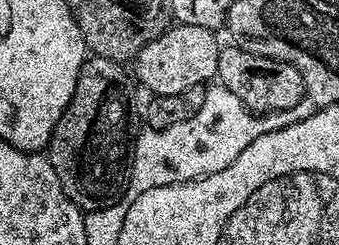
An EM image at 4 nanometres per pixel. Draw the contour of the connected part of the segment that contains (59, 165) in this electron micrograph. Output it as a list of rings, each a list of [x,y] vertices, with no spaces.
[[[88,57],[79,69],[73,96],[47,143],[46,157],[53,164],[53,172],[57,172],[57,180],[61,180],[65,196],[69,196],[69,200],[84,212],[101,210],[120,201],[127,190],[127,181],[131,179],[131,157],[135,155],[135,135],[141,129],[141,114],[135,111],[136,83],[132,75],[123,70],[126,69],[112,58]]]

